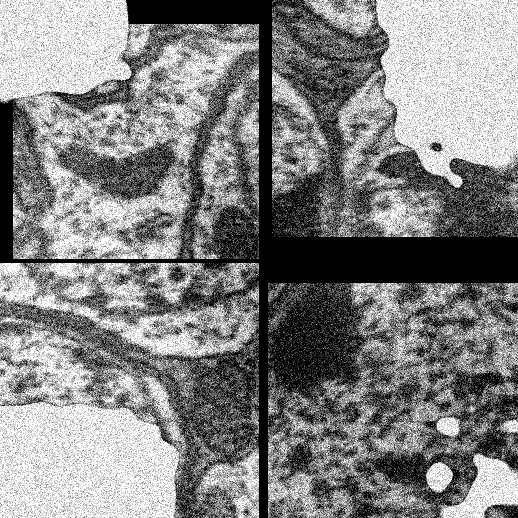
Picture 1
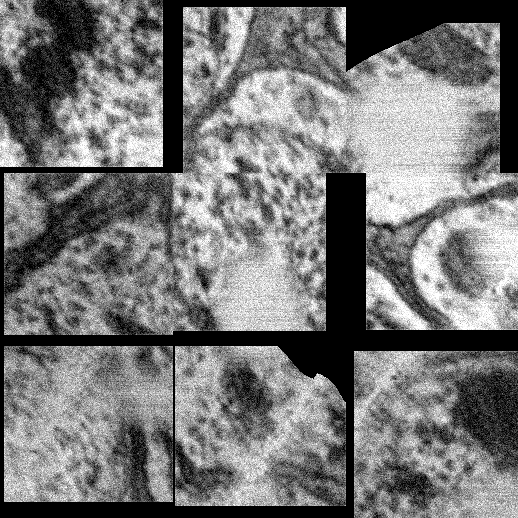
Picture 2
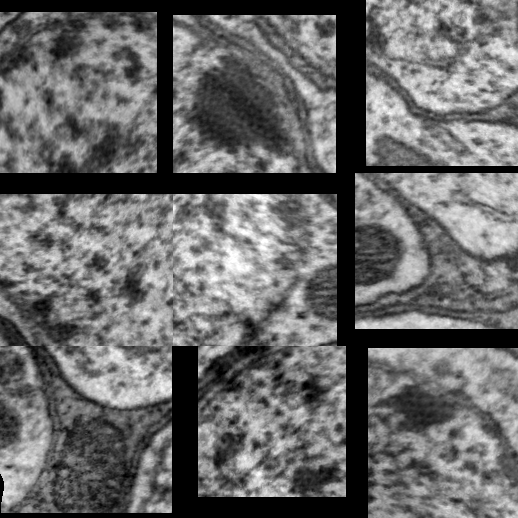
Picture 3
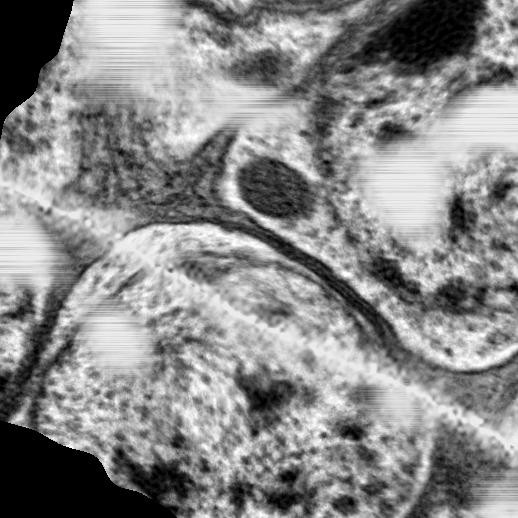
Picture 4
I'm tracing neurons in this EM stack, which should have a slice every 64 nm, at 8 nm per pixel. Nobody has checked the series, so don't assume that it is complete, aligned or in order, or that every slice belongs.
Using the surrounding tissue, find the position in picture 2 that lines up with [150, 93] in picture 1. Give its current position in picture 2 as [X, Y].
[212, 495]

